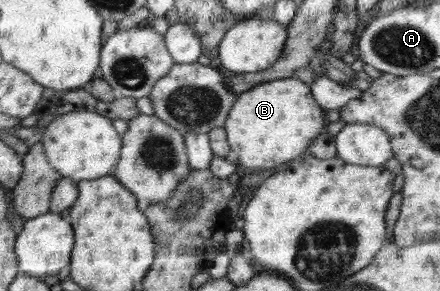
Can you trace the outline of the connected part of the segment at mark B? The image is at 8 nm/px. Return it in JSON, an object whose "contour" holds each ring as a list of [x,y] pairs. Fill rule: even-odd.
{"contour":[[[293,76],[261,83],[242,92],[234,100],[223,128],[232,158],[238,160],[241,167],[249,170],[277,170],[285,167],[287,161],[294,161],[306,154],[306,149],[321,132],[325,132],[326,126],[326,112],[315,102],[310,85]]]}

